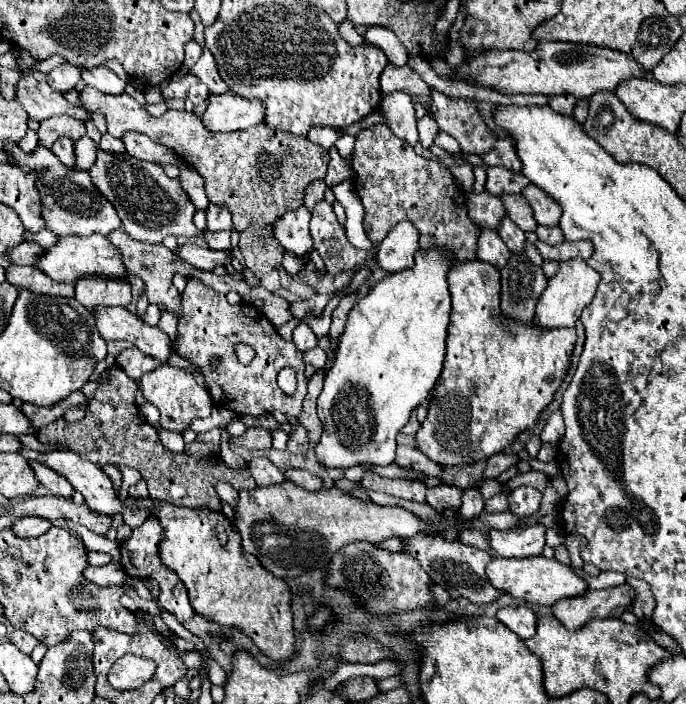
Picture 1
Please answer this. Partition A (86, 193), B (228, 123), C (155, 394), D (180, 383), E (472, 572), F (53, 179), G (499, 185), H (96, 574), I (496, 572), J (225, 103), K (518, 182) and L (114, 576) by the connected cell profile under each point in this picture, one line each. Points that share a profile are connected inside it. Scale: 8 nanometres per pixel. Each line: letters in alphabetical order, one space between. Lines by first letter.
A F
B J
C D
E
G K
H L
I

